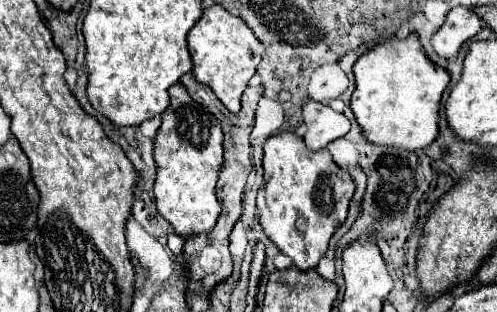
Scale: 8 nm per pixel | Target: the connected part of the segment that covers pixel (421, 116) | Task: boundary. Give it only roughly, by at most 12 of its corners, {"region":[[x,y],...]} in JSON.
{"region":[[417,33],[357,59],[363,137],[409,151],[439,133],[451,77]]}

